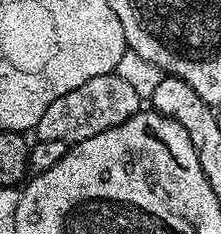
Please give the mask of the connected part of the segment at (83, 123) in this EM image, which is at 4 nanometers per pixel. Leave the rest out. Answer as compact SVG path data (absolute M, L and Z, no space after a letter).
M115 72L95 76L95 80L79 84L75 92L59 96L59 100L55 100L51 108L43 112L39 124L35 127L35 134L40 140L63 140L67 144L82 142L91 136L99 136L99 132L107 132L123 124L123 120L131 120L131 116L135 116L142 106L143 99Z

